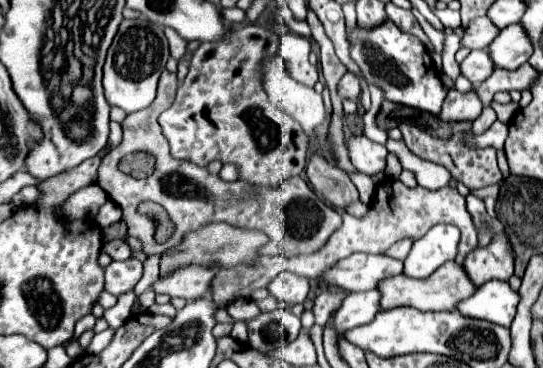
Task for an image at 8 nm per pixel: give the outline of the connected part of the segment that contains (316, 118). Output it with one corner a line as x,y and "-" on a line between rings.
280,56
264,62
262,82
272,104
294,116
302,124
310,142
316,144
316,140
312,138
312,130
324,120
322,96
314,88
302,86
292,80

